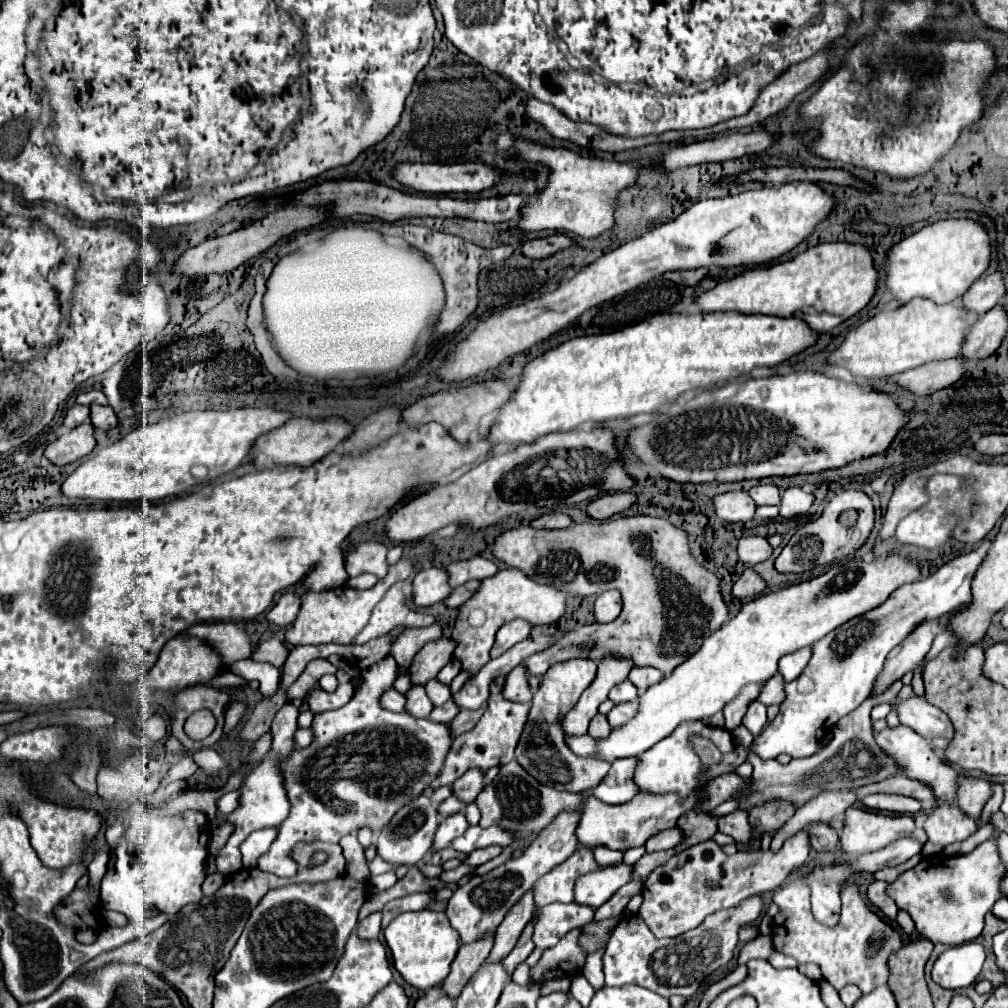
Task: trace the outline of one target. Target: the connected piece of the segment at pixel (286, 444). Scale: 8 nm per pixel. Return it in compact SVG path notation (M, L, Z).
M292 418L284 426L266 432L262 438L258 438L252 444L252 452L248 456L248 464L254 464L260 454L266 454L276 466L310 466L322 456L338 450L346 436L352 432L352 426L348 426L340 418L330 418L330 420L310 420L310 418Z

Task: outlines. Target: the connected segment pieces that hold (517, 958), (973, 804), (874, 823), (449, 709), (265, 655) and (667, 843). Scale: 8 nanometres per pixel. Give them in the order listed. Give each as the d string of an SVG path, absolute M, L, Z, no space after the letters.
M532 920L532 922L528 922L528 926L526 926L526 928L522 930L522 934L520 934L518 944L516 944L516 946L514 946L514 950L504 958L504 966L506 966L508 974L512 974L512 972L514 972L514 968L516 968L518 964L522 964L522 962L528 958L528 954L534 950L532 934L534 934L534 920Z
M960 778L958 786L958 808L972 816L974 820L980 820L982 808L988 801L988 796L992 794L990 782L986 780L976 780L976 778Z
M850 806L846 808L844 812L844 820L842 820L842 832L840 832L840 852L844 856L862 856L862 854L870 854L870 852L876 852L876 850L882 850L886 848L888 844L892 844L896 838L902 838L902 836L916 836L920 838L922 842L926 842L926 834L924 830L918 830L916 824L914 824L914 818L908 816L908 814L902 814L902 816L884 816L884 814L876 814L876 812L866 812L862 808L856 808L856 806Z
M448 700L446 704L434 708L434 710L430 712L430 718L432 718L434 722L444 722L444 724L448 724L448 722L458 714L458 712L460 712L458 706L456 706L452 700Z
M274 636L272 638L266 638L264 642L260 642L256 646L256 650L252 652L252 656L258 656L260 662L272 662L276 666L282 666L286 662L286 656L288 656L288 646L282 644L280 640L276 640Z
M674 826L674 828L668 828L668 830L662 830L654 836L650 836L650 840L646 842L646 850L648 852L654 852L654 850L670 850L670 848L676 848L678 844L684 842L684 832Z

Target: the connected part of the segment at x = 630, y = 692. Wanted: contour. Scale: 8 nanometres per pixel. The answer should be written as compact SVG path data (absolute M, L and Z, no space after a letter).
M624 680L622 684L618 684L618 686L614 686L614 688L610 690L610 700L612 700L614 704L628 702L628 700L636 700L636 698L638 698L638 694L636 694L634 684L630 684L630 680Z

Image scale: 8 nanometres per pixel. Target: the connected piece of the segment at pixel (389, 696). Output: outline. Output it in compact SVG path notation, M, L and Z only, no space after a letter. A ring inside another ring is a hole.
M390 688L388 692L382 694L382 706L392 712L404 712L406 710L406 696L400 694L396 688Z

